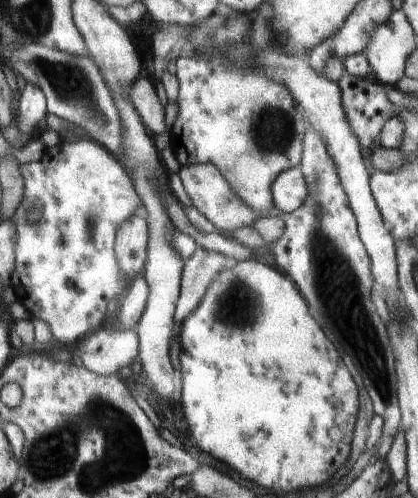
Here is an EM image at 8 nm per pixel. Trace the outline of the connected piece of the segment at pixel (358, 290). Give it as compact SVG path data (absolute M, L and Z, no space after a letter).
M312 127L305 137L305 153L299 165L306 175L308 199L291 214L284 214L284 235L274 245L274 261L282 273L297 283L298 289L310 301L314 317L326 325L340 341L359 370L362 383L372 399L375 415L384 420L382 437L376 445L378 460L386 461L401 428L401 405L398 398L399 378L396 357L390 347L390 337L380 321L372 299L372 277L369 253L356 233L356 221L349 197L341 185L337 165L329 154L320 134Z

